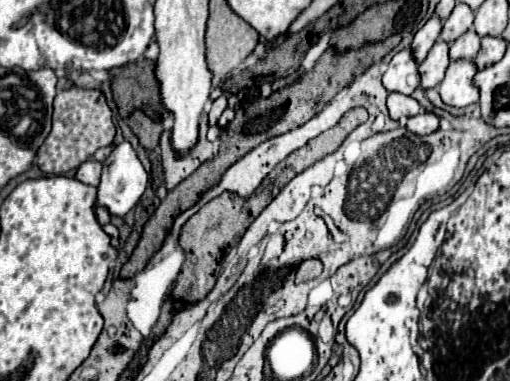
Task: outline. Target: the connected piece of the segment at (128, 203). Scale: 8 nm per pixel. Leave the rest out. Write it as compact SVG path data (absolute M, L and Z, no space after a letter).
M125 140L115 146L103 164L101 184L97 188L97 204L107 206L113 216L125 216L143 196L149 176Z

